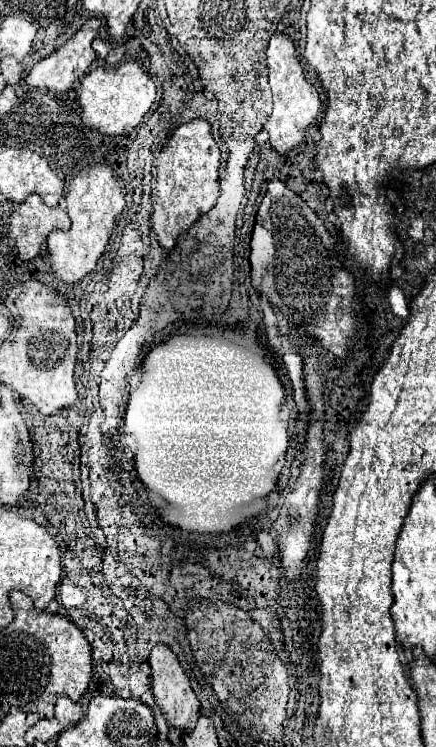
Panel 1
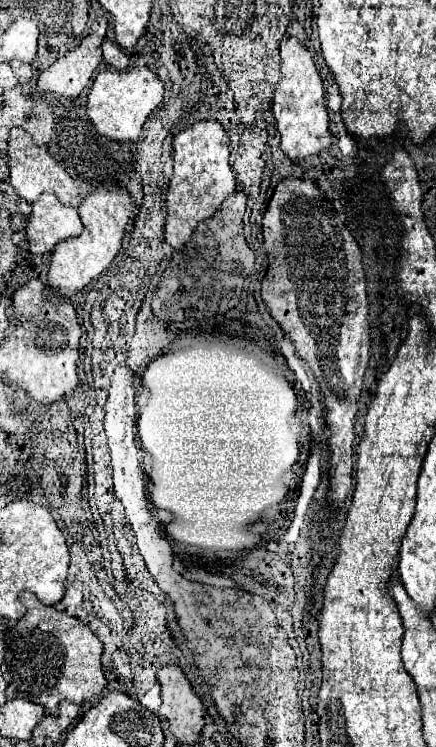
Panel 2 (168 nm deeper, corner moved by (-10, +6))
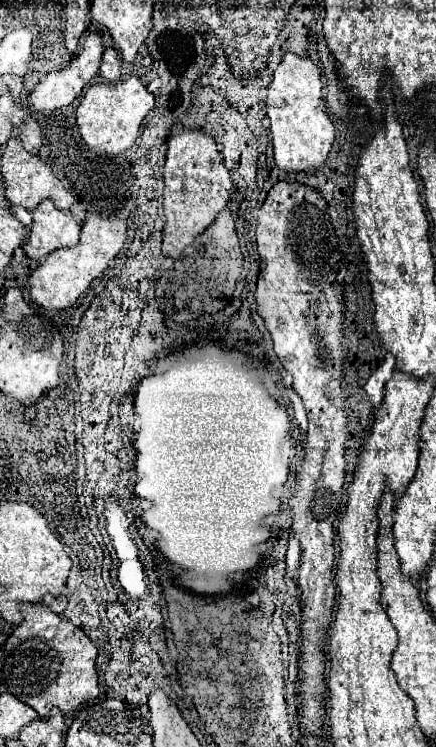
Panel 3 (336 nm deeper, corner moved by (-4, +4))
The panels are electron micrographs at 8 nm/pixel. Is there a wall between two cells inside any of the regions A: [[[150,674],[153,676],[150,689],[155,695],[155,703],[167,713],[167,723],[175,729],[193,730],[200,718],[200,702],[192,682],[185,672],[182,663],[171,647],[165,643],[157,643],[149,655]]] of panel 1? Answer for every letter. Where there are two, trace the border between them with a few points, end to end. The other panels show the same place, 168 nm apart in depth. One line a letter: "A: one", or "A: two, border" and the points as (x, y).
A: one

